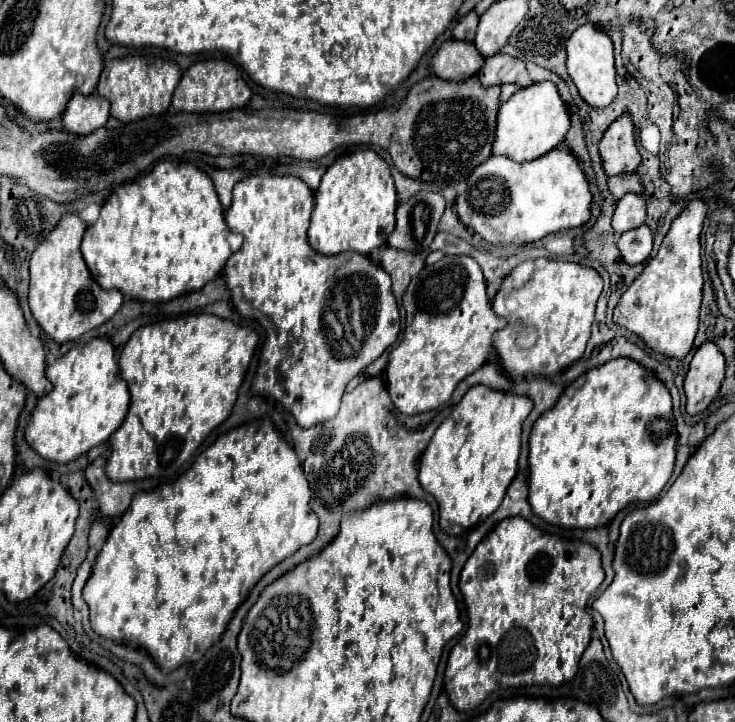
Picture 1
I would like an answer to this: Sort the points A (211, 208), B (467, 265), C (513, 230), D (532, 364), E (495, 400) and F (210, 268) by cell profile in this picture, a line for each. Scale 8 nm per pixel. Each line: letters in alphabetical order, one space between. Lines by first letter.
A F
B
C
D
E

